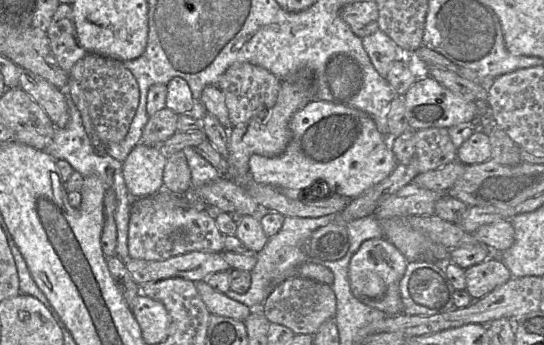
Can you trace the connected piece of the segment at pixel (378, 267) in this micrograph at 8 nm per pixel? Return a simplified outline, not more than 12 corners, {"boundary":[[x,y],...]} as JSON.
{"boundary":[[386,238],[349,262],[351,292],[387,315],[403,313],[408,261]]}

